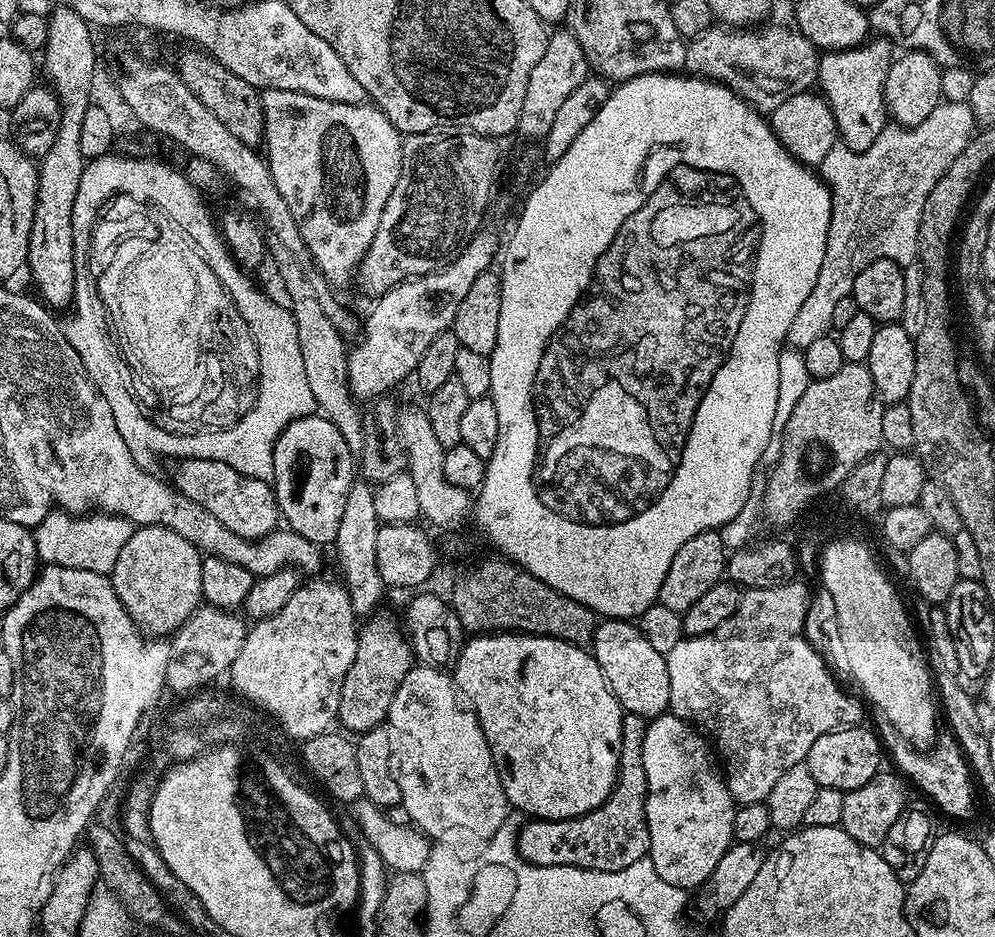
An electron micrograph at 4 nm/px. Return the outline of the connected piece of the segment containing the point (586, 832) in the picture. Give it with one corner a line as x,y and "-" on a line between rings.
633,712
624,713
622,722
622,746
620,747
620,761
616,771
616,784
612,793
594,810
584,816
575,816
569,820
537,820
527,821
525,828
521,827
516,834
516,848
525,864
538,866
574,866
595,872
617,872
626,866
634,866
634,862
645,859
650,846
650,830
646,822
646,766
642,766
642,742
646,738
649,721

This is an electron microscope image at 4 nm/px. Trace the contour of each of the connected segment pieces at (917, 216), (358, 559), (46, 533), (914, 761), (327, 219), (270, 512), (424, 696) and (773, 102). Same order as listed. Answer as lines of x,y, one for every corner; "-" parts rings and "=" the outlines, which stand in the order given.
941,102
924,122
912,127
885,126
882,134
878,134
874,146
866,150
855,152
838,142
832,147
830,154
822,158
818,175
832,192
832,217
826,234
822,270
818,270
818,282
814,282
814,290
810,290
806,302
802,302
794,322
790,322
787,343
793,349
803,350
810,346
810,342
829,335
834,306
842,298
852,294
854,278
858,278
858,274
862,274
862,270
866,270
870,262
892,260
901,266
917,263
918,222
922,218
922,206
926,206
926,198
930,190
934,190
934,182
938,182
938,178
946,174
950,162
954,162
954,158
962,154
977,128
975,114
968,102
=
362,478
355,479
351,486
346,507
338,526
334,549
342,570
342,580
348,591
351,606
359,617
371,615
382,600
386,585
381,580
377,568
377,530
379,520
374,509
373,487
=
53,510
34,529
36,554
45,565
57,564
74,570
110,574
114,570
114,562
118,562
122,546
130,542
133,531
134,525
121,516
80,514
73,518
63,510
=
884,722
881,723
881,728
878,728
878,735
882,741
883,747
888,748
892,751
892,760
897,764
895,767
899,769
901,773
913,785
917,784
942,811
945,812
948,816
953,816
956,820
964,820
972,812
972,807
976,804
976,794
978,795
977,785
974,783
974,773
969,767
968,761
965,759
964,751
960,746
959,741
956,740
955,736
952,734
940,734
937,735
934,743
927,750
921,750
919,748
912,747
907,740
901,739
901,736
898,735
893,729
891,724
=
273,88
267,89
261,95
260,101
262,102
262,114
264,115
262,148
266,153
268,169
274,178
274,186
278,186
278,194
282,194
286,206
290,206
290,214
294,214
294,222
298,222
298,234
302,234
302,242
306,242
308,252
312,256
312,263
318,266
318,270
327,278
329,284
333,286
348,284
351,280
353,283
366,250
370,250
370,242
374,242
374,234
378,230
378,222
386,210
386,202
390,198
390,194
400,177
402,150
404,149
401,132
392,125
390,118
386,118
384,112
381,112
379,108
368,102
362,104
343,104
342,102
330,102
326,98
314,98
305,92
274,90
=
206,458
177,459
173,464
176,465
170,475
172,487
186,494
190,502
198,502
198,506
210,510
210,514
214,514
214,518
218,518
218,522
234,534
247,540
261,540
266,534
277,531
282,517
273,485
269,481
238,474
234,466
=
413,665
395,691
394,702
390,702
386,721
390,734
390,770
402,793
400,806
407,814
405,817
430,838
440,838
444,828
452,824
472,826
480,834
490,834
507,821
510,805
502,790
488,739
477,720
477,712
455,679
444,672
447,671
435,665
=
765,23
763,26
752,28
730,28
727,26
713,26
708,28
702,34
698,34
694,39
687,41
688,49
686,50
686,62
684,68
691,75
702,76
705,80
715,80
717,84
725,84
732,92
737,92
747,104
751,104
757,112
761,114
771,114
778,106
782,106
782,102
786,102
786,98
790,98
794,94
802,94
809,91
817,83
816,75
818,74
818,66
820,65
821,53
814,47
810,41
805,38
795,27
787,28
784,24

